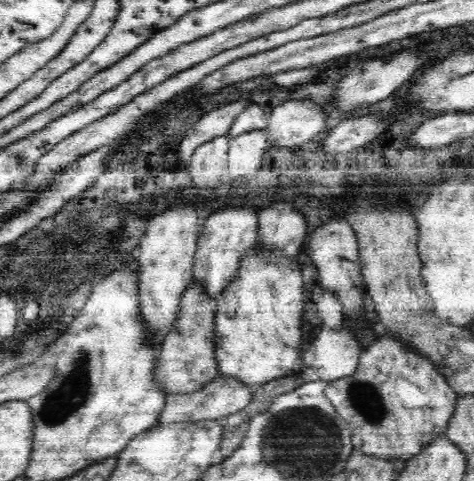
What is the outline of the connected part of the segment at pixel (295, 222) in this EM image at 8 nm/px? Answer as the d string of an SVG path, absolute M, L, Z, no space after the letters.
M272 203L258 214L258 238L264 246L276 248L290 258L296 257L310 236L304 214L292 203Z

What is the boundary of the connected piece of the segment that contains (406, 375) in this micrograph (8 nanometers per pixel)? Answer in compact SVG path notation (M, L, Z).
M378 336L376 342L361 352L360 364L352 375L327 383L325 395L333 402L338 414L352 429L353 449L383 459L407 459L417 455L438 435L445 435L447 423L455 409L457 394L440 368L428 356L408 350L402 342L392 336Z

